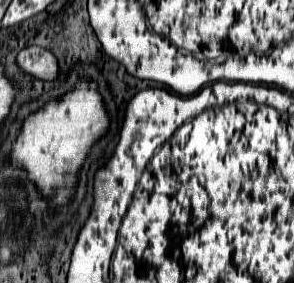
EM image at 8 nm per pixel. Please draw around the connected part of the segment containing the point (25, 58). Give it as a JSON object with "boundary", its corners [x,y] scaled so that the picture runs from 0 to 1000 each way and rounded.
{"boundary":[[[85,166],[65,201],[58,201],[58,223],[78,251],[105,258],[112,272],[126,279],[146,279],[146,286],[180,286],[201,272],[201,223],[194,223],[194,201],[146,173],[146,166]]]}

